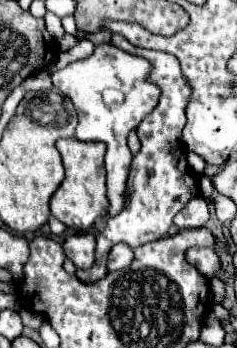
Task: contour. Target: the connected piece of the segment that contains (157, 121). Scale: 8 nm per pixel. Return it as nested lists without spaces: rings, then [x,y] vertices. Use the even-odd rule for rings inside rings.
[[[114,35],[112,43],[116,43],[120,49],[124,49],[128,53],[136,53],[152,63],[152,73],[148,75],[148,81],[152,81],[154,85],[160,85],[160,101],[158,101],[156,109],[138,125],[138,139],[142,143],[142,149],[132,159],[132,165],[130,165],[124,207],[118,215],[108,217],[106,227],[98,233],[96,261],[94,261],[92,269],[86,269],[86,271],[76,269],[76,277],[84,283],[94,283],[108,273],[106,259],[108,259],[108,251],[112,249],[112,245],[126,243],[134,249],[148,241],[156,241],[156,239],[162,239],[164,235],[168,235],[174,215],[188,203],[190,197],[200,193],[198,191],[198,175],[186,163],[186,151],[184,151],[182,135],[180,135],[182,127],[186,123],[184,109],[186,109],[186,99],[190,95],[190,89],[180,73],[180,65],[176,61],[176,57],[172,57],[168,53],[154,53],[150,49],[136,47],[124,35]],[[170,145],[178,145],[178,151],[172,153]]]

